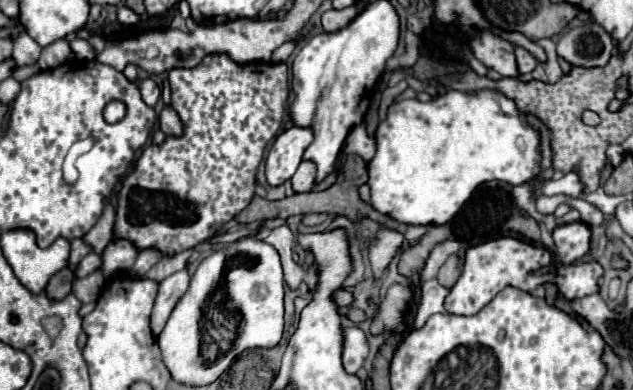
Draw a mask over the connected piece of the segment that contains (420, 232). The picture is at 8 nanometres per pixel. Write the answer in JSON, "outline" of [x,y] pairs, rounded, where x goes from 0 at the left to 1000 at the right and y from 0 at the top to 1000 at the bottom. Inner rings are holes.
{"outline":[[[646,577],[638,597],[638,608],[645,618],[645,626],[652,631],[662,621],[667,605],[675,595],[676,582],[675,577]]]}

